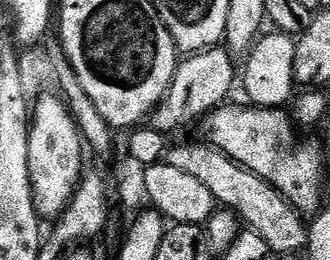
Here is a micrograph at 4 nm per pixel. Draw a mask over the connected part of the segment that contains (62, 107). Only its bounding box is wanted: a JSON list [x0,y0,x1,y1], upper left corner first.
[27,95,85,221]

